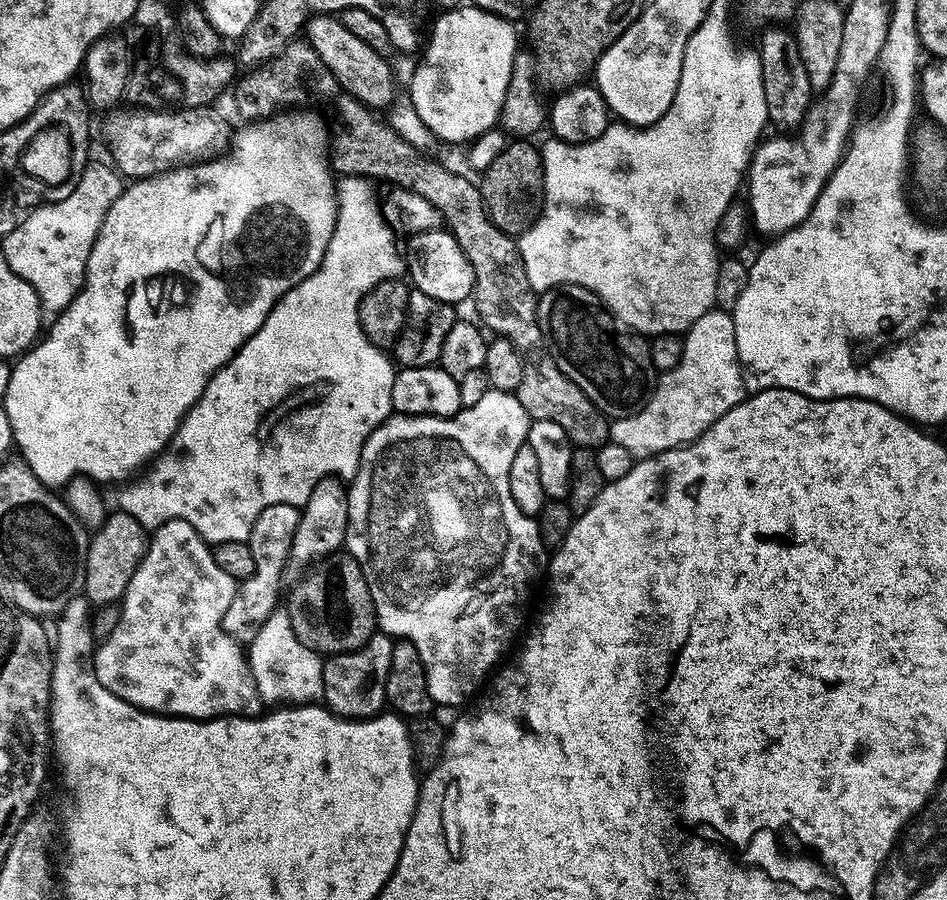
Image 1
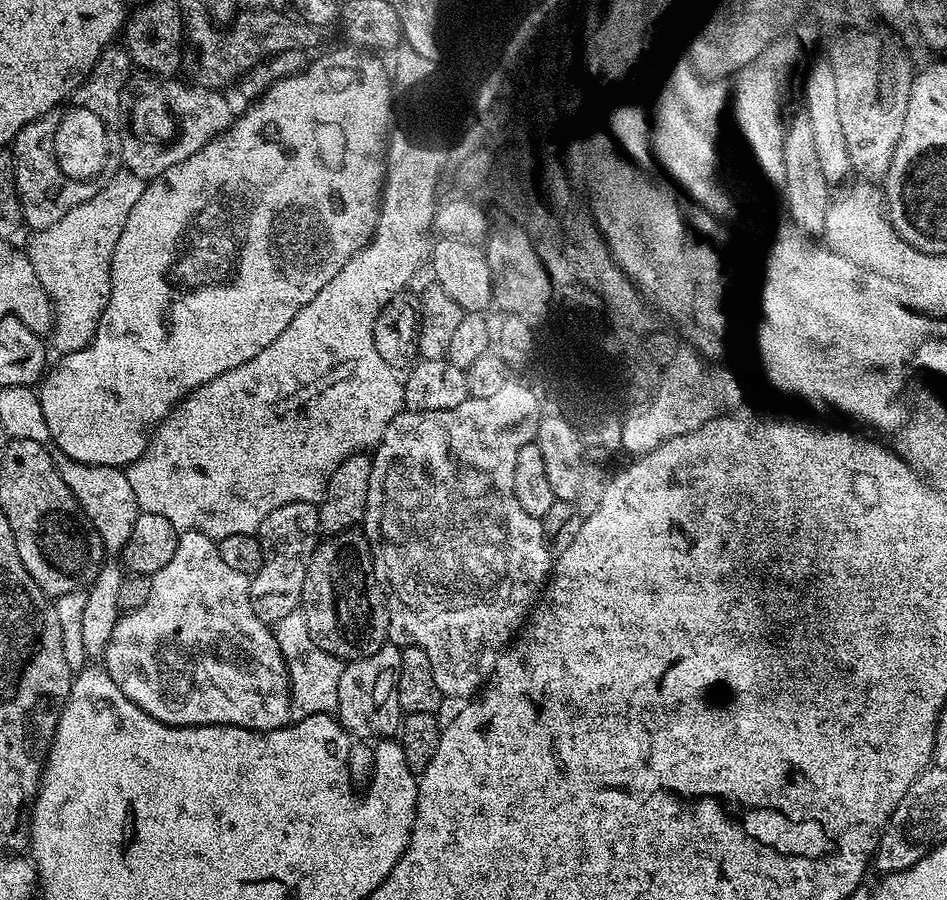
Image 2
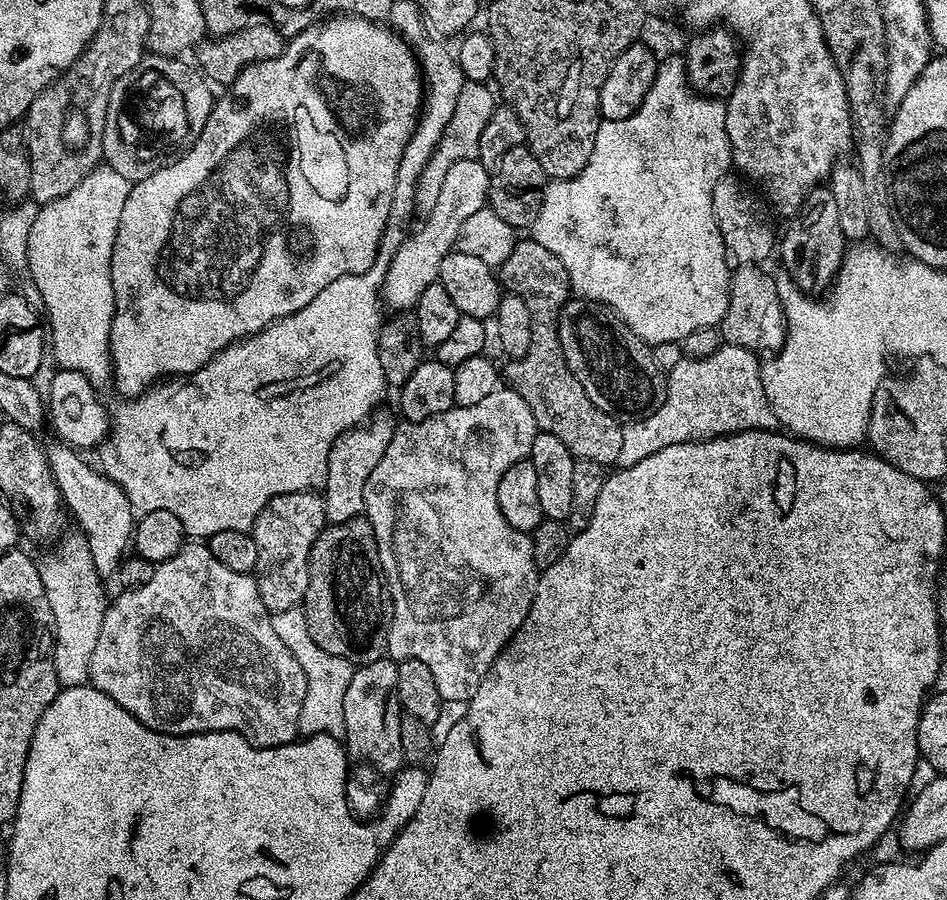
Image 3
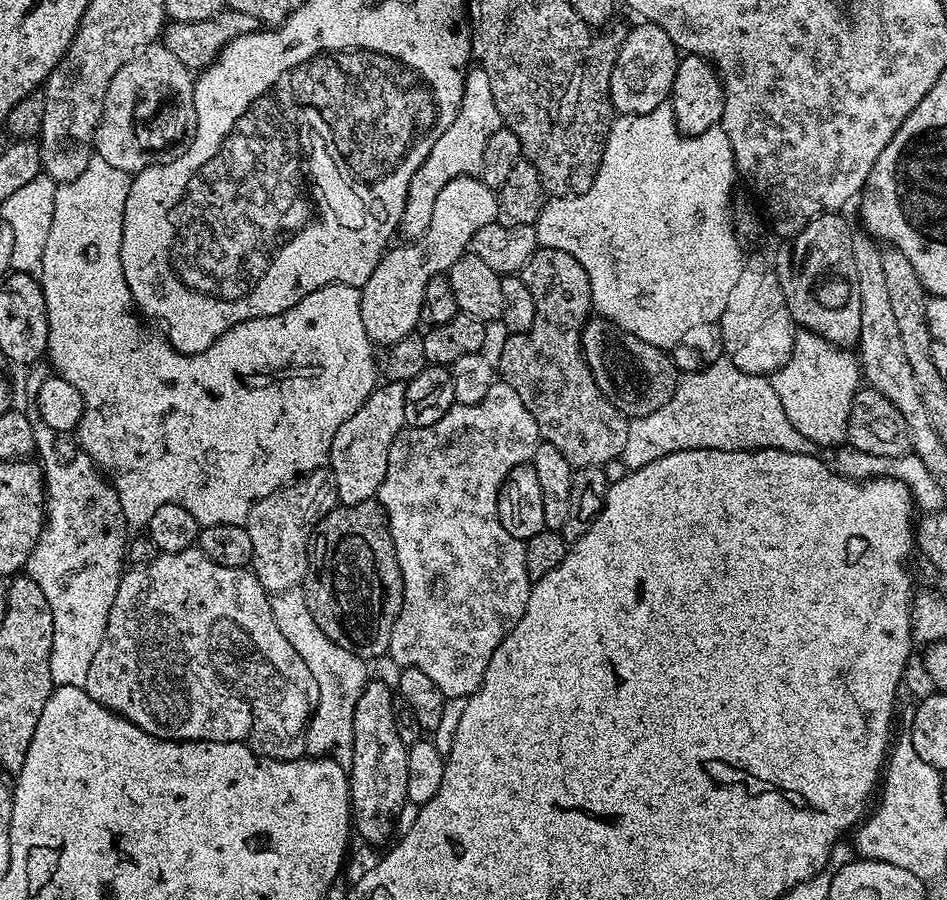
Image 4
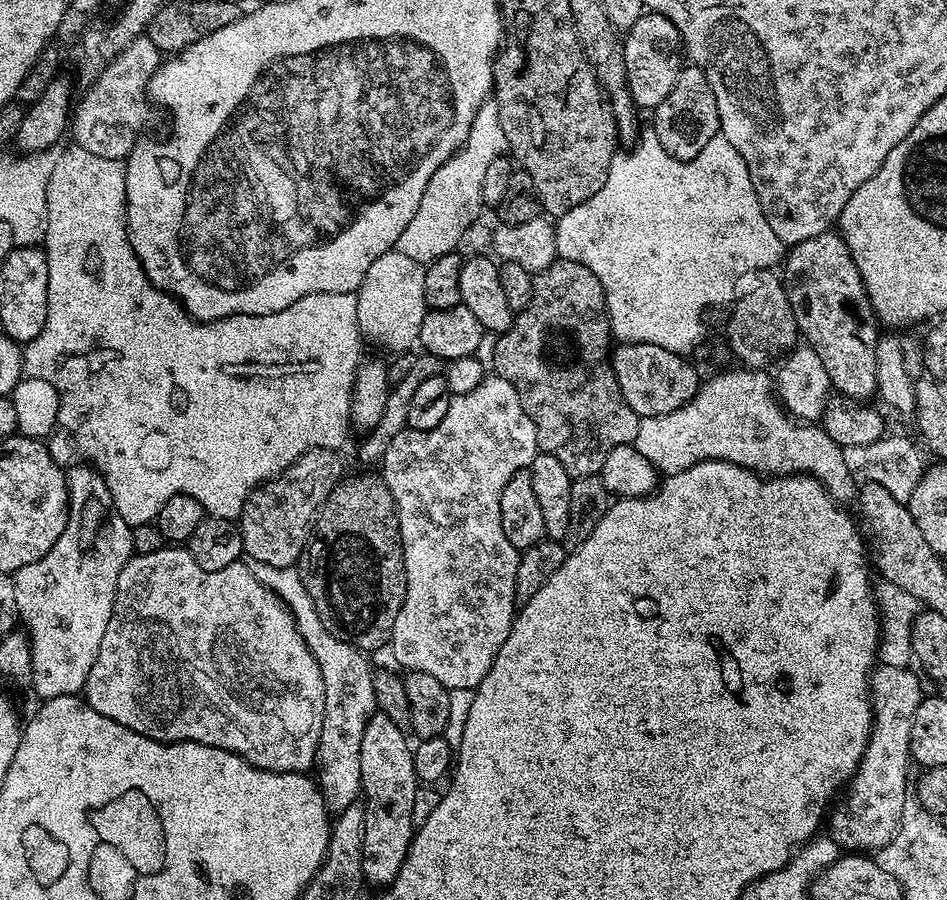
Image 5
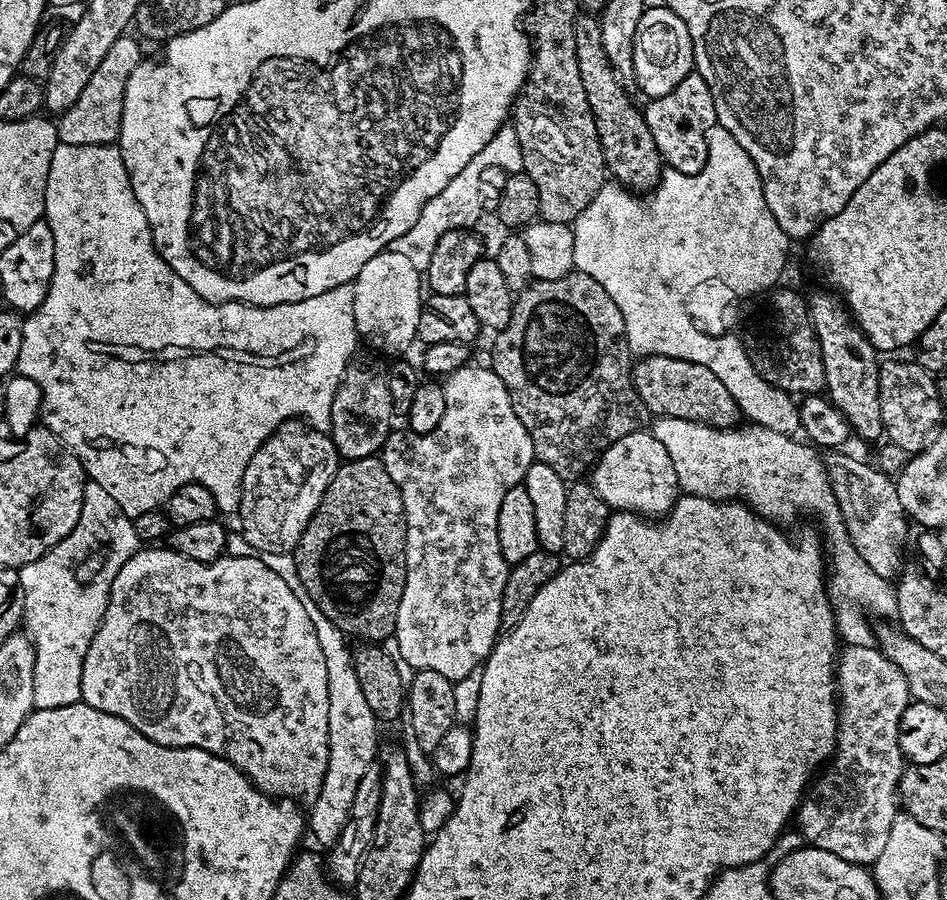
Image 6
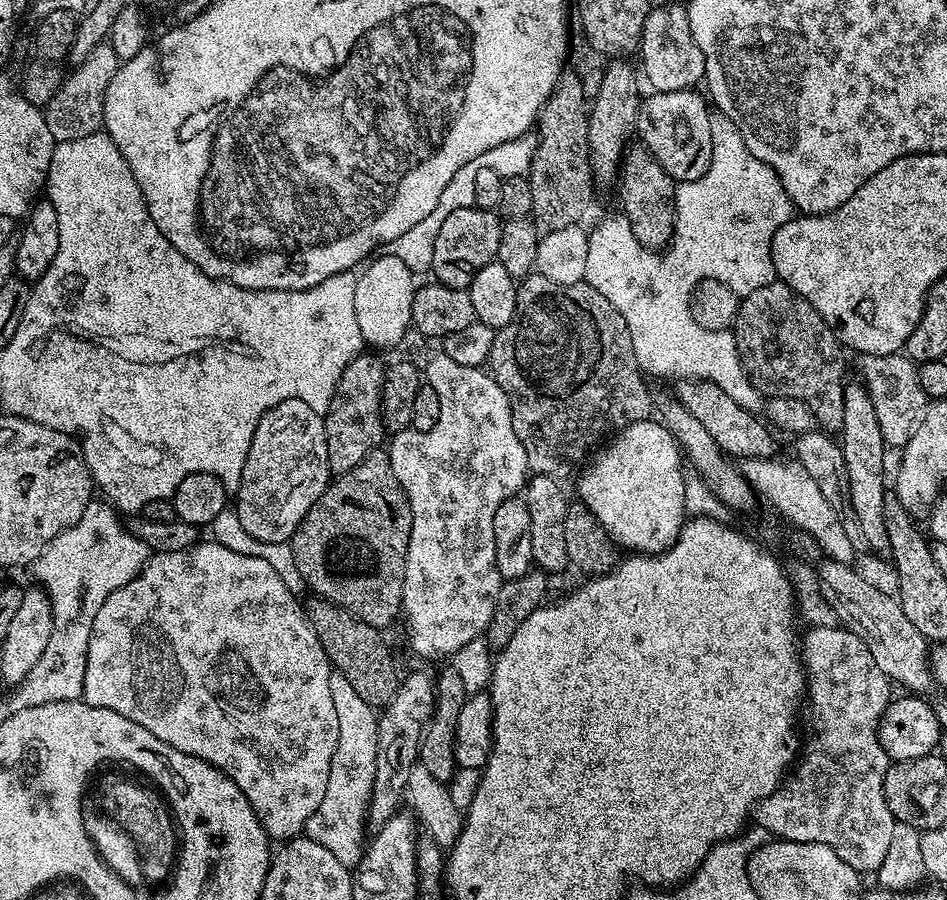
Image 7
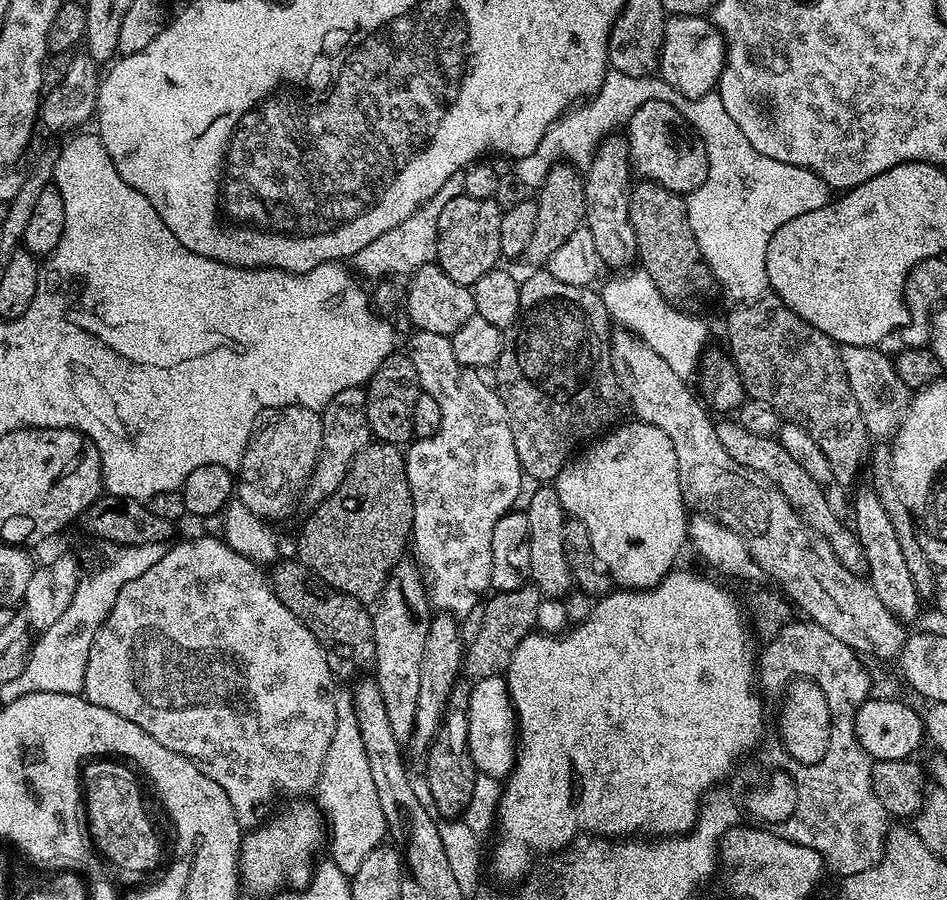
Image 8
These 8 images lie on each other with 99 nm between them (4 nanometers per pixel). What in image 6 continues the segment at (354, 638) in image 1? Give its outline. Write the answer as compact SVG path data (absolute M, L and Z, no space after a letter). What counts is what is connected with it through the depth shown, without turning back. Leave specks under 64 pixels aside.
M379 455L367 456L341 463L340 469L334 474L330 486L326 486L326 494L322 494L322 502L318 502L318 510L310 518L306 530L302 530L302 538L298 538L294 549L296 565L298 566L298 578L302 578L302 586L314 602L318 602L318 610L338 626L344 635L355 638L360 642L384 642L384 639L391 637L396 630L396 615L398 614L398 602L402 602L402 590L406 586L406 510L402 506L402 494L398 486L394 486L394 478L386 474L386 466Z

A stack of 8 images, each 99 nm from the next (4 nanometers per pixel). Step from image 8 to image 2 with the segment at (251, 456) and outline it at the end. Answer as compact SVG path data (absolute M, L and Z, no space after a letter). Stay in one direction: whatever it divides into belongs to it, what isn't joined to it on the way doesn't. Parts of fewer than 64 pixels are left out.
M290 502L278 506L262 522L258 533L260 541L260 568L251 577L248 593L254 614L269 626L274 626L286 614L301 607L302 582L306 582L306 566L318 543L320 513L317 505L306 502Z

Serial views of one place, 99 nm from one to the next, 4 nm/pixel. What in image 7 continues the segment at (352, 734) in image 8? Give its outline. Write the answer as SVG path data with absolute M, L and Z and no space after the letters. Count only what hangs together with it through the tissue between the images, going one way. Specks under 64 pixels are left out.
M335 670L330 674L330 694L334 697L334 710L338 710L338 746L334 750L334 762L330 762L330 783L326 785L326 795L323 796L318 810L310 814L304 832L314 842L319 842L342 862L349 870L355 869L366 851L366 821L368 818L368 803L372 794L372 783L376 773L376 751L378 750L378 730L380 721L377 709L372 708L354 691L348 679Z

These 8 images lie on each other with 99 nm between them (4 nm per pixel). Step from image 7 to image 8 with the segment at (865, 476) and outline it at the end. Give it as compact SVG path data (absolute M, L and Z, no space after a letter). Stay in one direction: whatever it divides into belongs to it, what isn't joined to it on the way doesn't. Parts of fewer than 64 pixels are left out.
M865 486L857 487L856 493L850 496L851 527L856 533L858 542L862 542L866 554L867 575L874 586L874 594L882 601L882 606L890 610L890 614L897 616L901 622L909 622L920 612L922 597L920 591L914 586L914 580L910 578L910 570L906 567L906 558L902 555L902 545L898 543L898 537L894 526L890 523L890 514L886 514L886 506L882 506L882 498L878 498L875 488Z

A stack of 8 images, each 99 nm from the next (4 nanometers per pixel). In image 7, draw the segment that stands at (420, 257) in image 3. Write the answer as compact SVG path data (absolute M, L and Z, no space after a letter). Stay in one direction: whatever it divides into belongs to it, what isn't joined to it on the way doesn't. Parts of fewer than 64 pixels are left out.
M391 252L380 255L377 255L362 270L365 270L364 272L359 273L355 286L354 304L359 332L365 343L378 348L390 348L400 343L408 328L410 330L416 278L406 264Z

